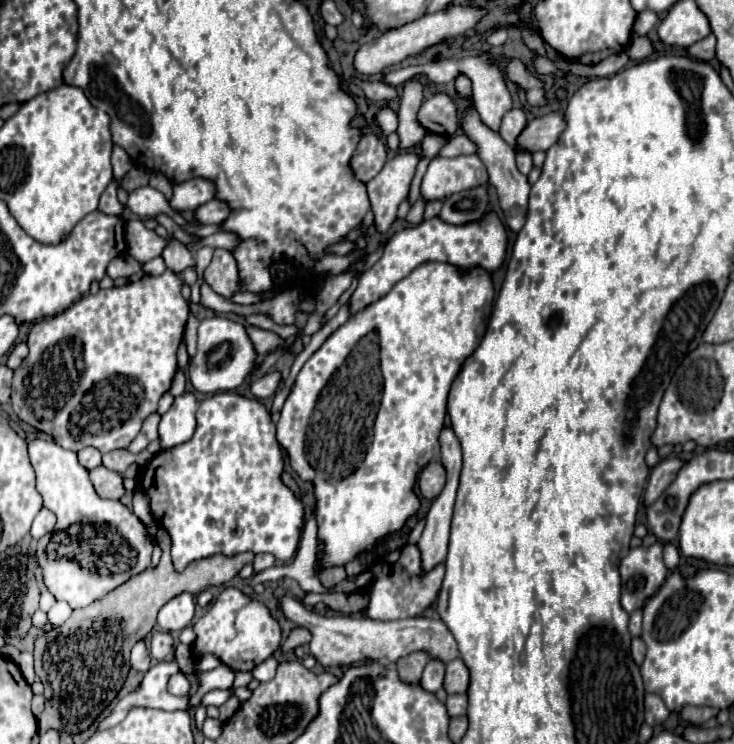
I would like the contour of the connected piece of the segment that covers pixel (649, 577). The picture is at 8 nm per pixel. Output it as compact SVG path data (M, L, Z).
M663 544L631 548L621 560L621 606L627 612L639 610L661 588L669 570L663 562Z

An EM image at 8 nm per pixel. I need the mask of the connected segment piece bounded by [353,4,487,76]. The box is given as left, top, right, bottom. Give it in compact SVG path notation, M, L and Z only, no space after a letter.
M449 4L447 8L439 10L439 12L433 12L433 14L425 14L401 28L393 28L393 30L387 30L383 32L381 36L377 36L375 40L367 40L363 42L363 46L359 48L357 56L355 56L355 70L359 74L377 74L381 70L385 70L387 66L393 66L393 64L399 64L403 62L405 58L413 56L413 54L419 54L431 46L437 46L439 42L445 42L445 40L451 40L451 38L457 38L457 36L463 36L467 34L469 30L473 30L481 18L487 16L487 10L483 6L475 6L475 4L469 4L469 6L455 6L455 4Z

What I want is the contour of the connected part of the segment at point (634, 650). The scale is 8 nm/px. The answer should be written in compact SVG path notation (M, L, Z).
M633 638L633 644L631 644L631 656L633 656L633 660L635 660L637 666L643 664L643 660L645 660L645 652L647 652L645 642L643 642L641 638Z

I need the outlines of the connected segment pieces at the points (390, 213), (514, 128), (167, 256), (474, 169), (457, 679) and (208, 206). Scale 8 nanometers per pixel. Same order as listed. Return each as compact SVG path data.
M399 152L371 182L367 182L371 208L375 212L375 228L379 232L387 232L397 218L397 208L409 194L417 164L419 156L415 152Z
M509 110L505 116L503 116L503 122L501 122L501 138L515 150L515 152L527 152L527 150L519 150L517 146L517 138L519 134L527 128L527 118L523 114L523 110Z
M169 240L169 246L163 250L161 258L165 260L167 268L173 270L173 272L181 272L185 270L187 266L193 266L195 264L195 258L193 258L193 252L189 252L181 242L177 240Z
M475 154L455 158L435 156L429 162L427 174L423 178L421 194L425 200L437 200L485 184L487 184L487 170L479 160L479 156Z
M461 658L451 660L447 664L445 674L445 690L447 694L463 694L469 690L469 668Z
M209 200L193 212L193 220L199 224L221 224L229 216L229 206L221 200Z

